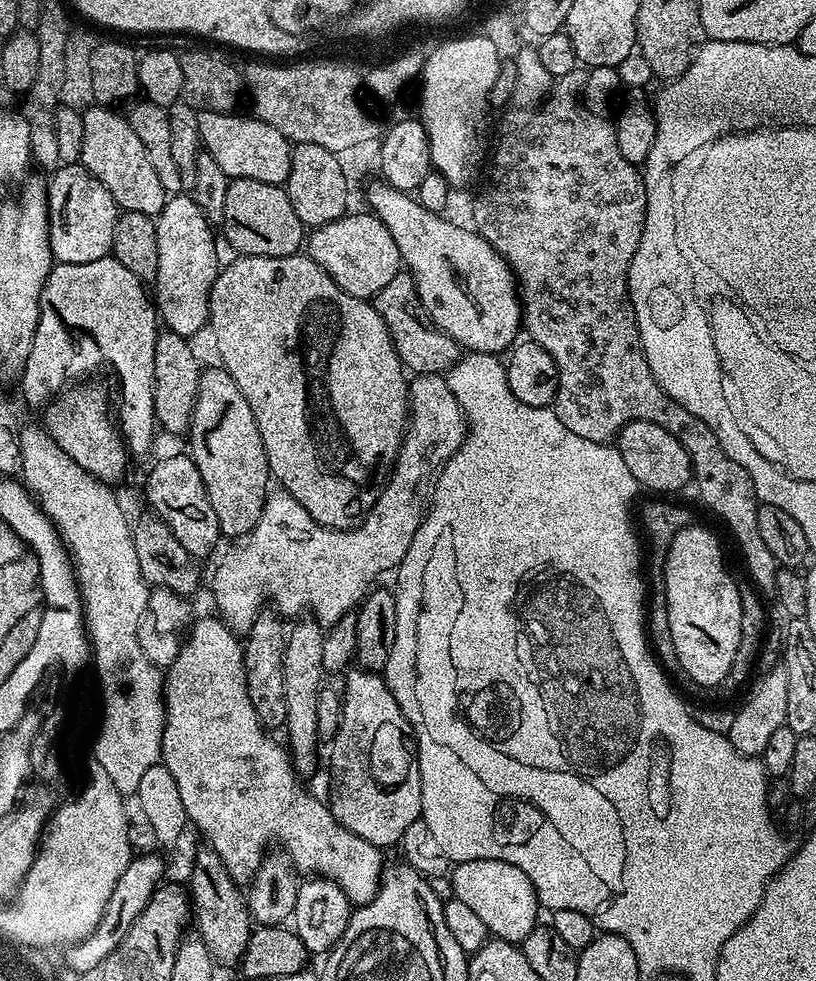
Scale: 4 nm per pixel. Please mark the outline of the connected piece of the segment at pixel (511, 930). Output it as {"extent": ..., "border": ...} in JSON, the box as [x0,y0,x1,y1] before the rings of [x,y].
{"extent":[450,859,540,945],"border":[[[468,859],[459,861],[450,876],[451,895],[465,903],[478,918],[482,919],[485,931],[495,939],[519,945],[537,927],[540,903],[530,878],[501,859]]]}

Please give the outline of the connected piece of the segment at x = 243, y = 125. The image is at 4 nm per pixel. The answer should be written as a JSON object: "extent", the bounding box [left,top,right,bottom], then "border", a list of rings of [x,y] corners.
{"extent":[196,111,293,185],"border":[[[201,111],[196,120],[203,151],[208,152],[225,174],[233,179],[254,178],[254,182],[287,185],[293,145],[274,126],[255,115],[239,116],[239,111]]]}

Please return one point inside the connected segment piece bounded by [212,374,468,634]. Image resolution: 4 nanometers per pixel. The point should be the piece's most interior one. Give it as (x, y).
(297, 564)

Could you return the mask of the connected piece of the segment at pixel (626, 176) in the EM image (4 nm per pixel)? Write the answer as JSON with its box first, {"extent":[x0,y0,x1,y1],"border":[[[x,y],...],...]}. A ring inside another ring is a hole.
{"extent":[471,66,779,598],"border":[[[578,66],[574,70],[570,70],[570,74],[559,77],[553,83],[551,94],[539,108],[516,106],[501,115],[505,116],[501,118],[500,125],[496,128],[496,153],[493,156],[491,153],[490,156],[492,169],[488,172],[488,181],[481,186],[480,193],[476,196],[476,205],[472,208],[473,222],[471,221],[471,223],[474,225],[475,231],[479,232],[482,238],[486,238],[486,242],[490,242],[490,246],[494,250],[498,250],[498,254],[502,254],[504,261],[512,267],[512,275],[518,281],[518,292],[522,297],[522,328],[527,339],[538,342],[538,346],[542,346],[542,350],[546,350],[546,354],[550,354],[550,358],[554,358],[554,366],[558,366],[560,381],[558,382],[558,394],[554,401],[554,411],[562,422],[562,426],[566,426],[566,430],[578,434],[578,438],[590,438],[590,442],[598,442],[599,444],[615,441],[616,433],[620,431],[620,428],[632,420],[654,422],[658,426],[662,426],[662,430],[670,430],[670,434],[674,434],[674,438],[678,438],[678,442],[682,442],[682,446],[686,446],[686,454],[690,454],[693,477],[704,483],[705,506],[732,531],[732,536],[736,539],[741,554],[744,555],[744,564],[748,567],[751,578],[764,595],[768,598],[773,597],[776,593],[779,565],[774,554],[770,554],[766,541],[762,539],[762,533],[758,531],[760,504],[756,499],[754,482],[750,482],[750,474],[746,474],[746,470],[742,466],[738,466],[738,462],[734,462],[734,458],[730,458],[730,454],[726,454],[726,450],[722,450],[722,442],[718,442],[718,438],[714,438],[714,430],[710,430],[710,426],[706,426],[706,422],[702,422],[702,418],[694,418],[694,414],[690,414],[690,410],[678,406],[678,402],[674,402],[674,398],[667,396],[662,390],[662,386],[658,386],[658,382],[644,357],[644,350],[640,347],[638,326],[634,318],[632,303],[628,297],[628,271],[630,270],[630,262],[634,258],[634,250],[638,250],[638,242],[642,238],[642,226],[646,218],[646,186],[641,169],[637,165],[626,162],[622,150],[618,150],[615,127],[605,117],[594,114],[584,105],[582,97],[587,77],[587,71]]]}

